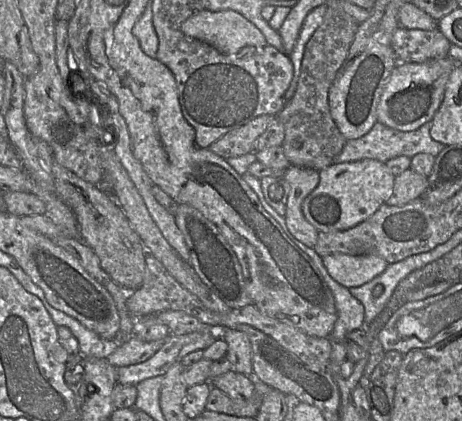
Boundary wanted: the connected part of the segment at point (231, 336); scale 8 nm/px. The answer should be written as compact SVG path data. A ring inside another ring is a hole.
M230 328L219 330L219 338L228 344L226 358L231 363L231 371L254 378L252 347L246 333Z

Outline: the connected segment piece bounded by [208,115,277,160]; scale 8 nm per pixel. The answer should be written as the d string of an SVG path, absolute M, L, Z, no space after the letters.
M261 115L213 142L208 149L224 158L238 157L254 152L255 143L265 129L276 119L275 115Z

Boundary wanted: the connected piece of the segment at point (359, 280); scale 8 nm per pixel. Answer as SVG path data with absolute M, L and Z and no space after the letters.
M334 253L322 257L332 278L347 288L359 287L380 275L388 262L375 255Z

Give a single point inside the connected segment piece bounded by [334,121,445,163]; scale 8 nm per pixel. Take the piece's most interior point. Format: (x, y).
(382, 143)

